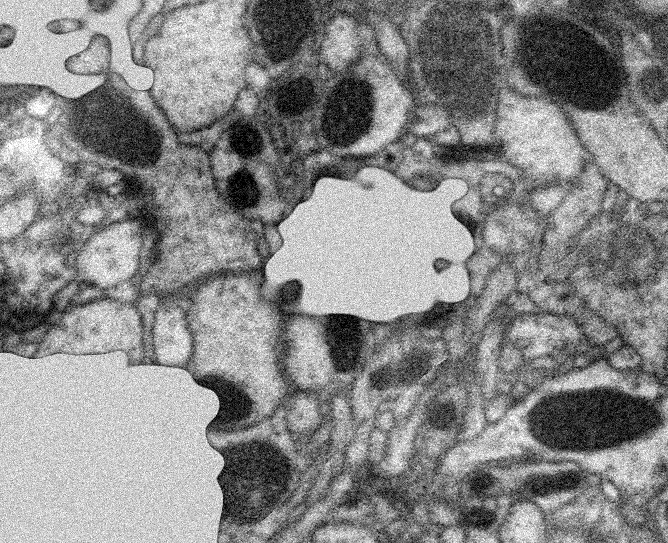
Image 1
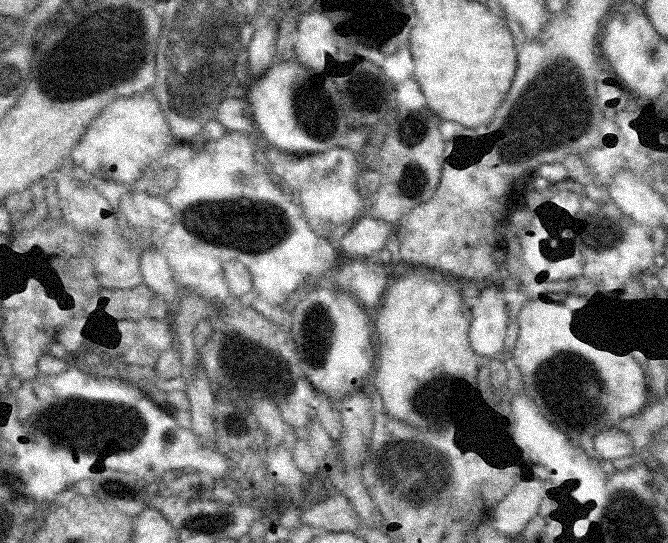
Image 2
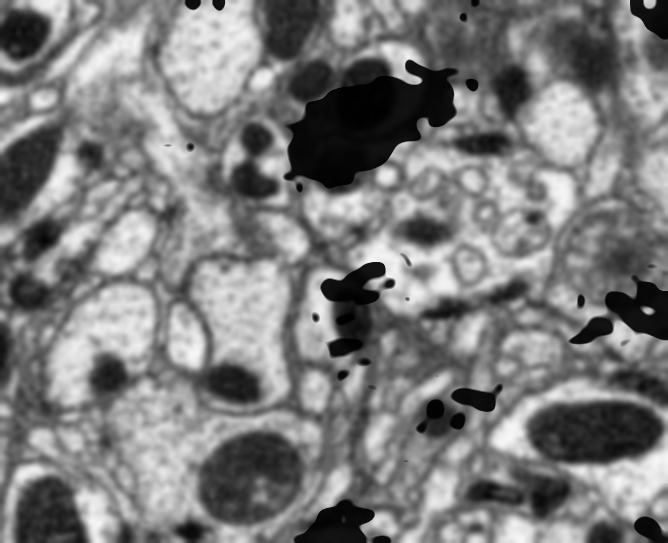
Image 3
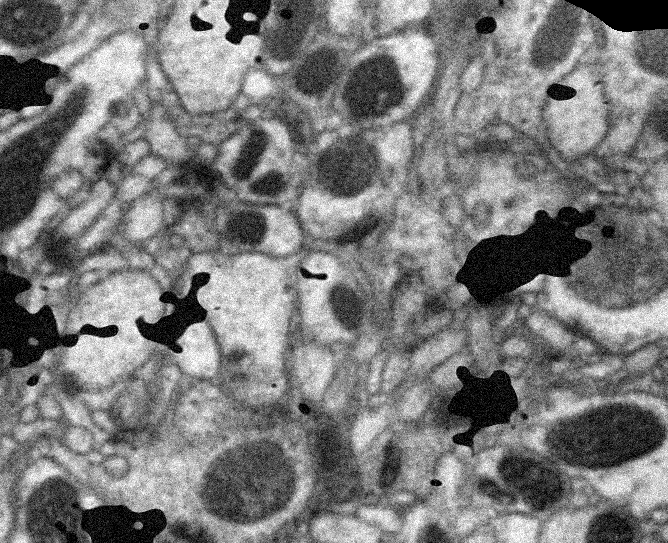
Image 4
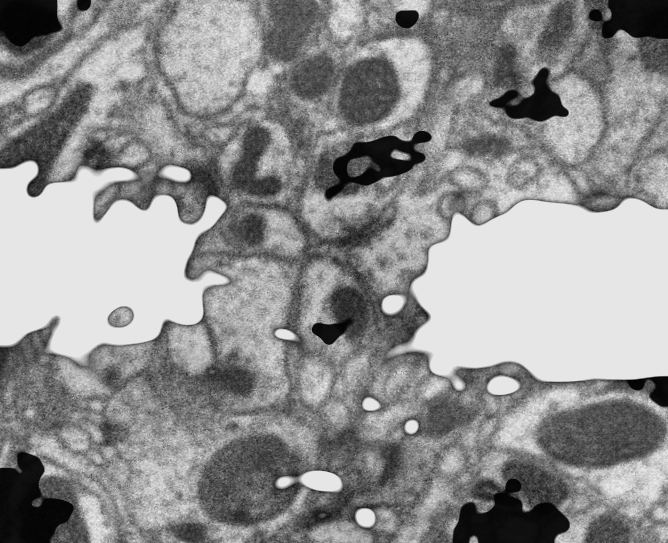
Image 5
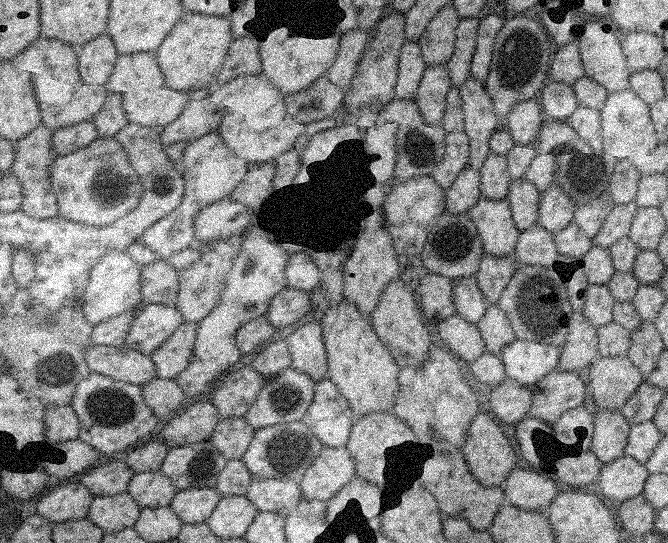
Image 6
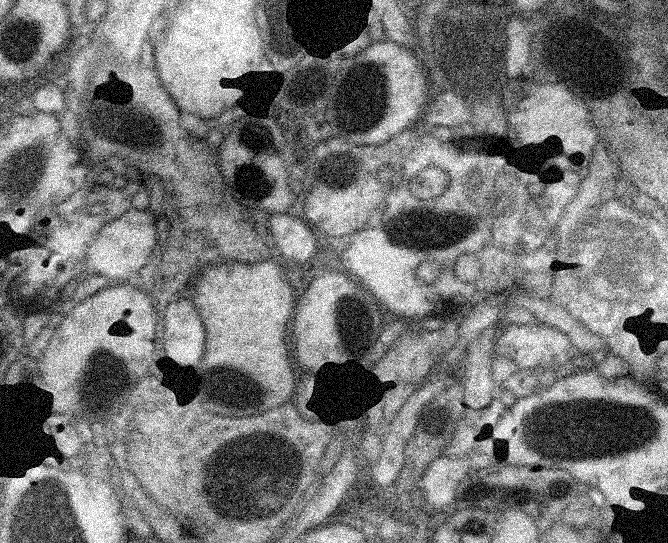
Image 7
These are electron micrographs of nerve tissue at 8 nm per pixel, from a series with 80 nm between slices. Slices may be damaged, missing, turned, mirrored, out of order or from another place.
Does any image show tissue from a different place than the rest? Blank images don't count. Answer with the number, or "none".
6

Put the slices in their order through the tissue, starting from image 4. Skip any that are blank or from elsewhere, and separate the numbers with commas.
4, 5, 3, 7, 1, 2

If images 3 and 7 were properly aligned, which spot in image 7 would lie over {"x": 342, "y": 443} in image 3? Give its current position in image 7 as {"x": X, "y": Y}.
{"x": 342, "y": 443}

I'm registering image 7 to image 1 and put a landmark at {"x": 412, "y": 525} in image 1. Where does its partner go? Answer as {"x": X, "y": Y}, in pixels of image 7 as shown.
{"x": 403, "y": 533}

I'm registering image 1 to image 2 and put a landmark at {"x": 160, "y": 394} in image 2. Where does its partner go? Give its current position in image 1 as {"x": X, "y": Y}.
{"x": 516, "y": 386}

